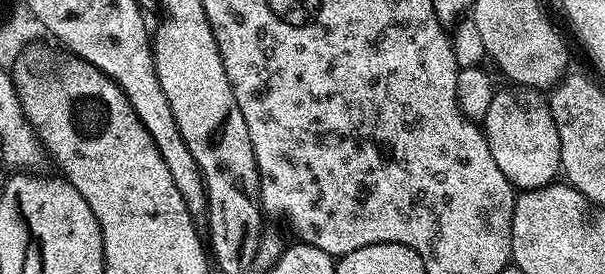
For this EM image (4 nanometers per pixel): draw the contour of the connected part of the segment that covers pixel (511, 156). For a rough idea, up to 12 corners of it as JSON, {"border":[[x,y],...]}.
{"border":[[494,91],[483,121],[491,158],[514,189],[558,179],[548,99]]}

